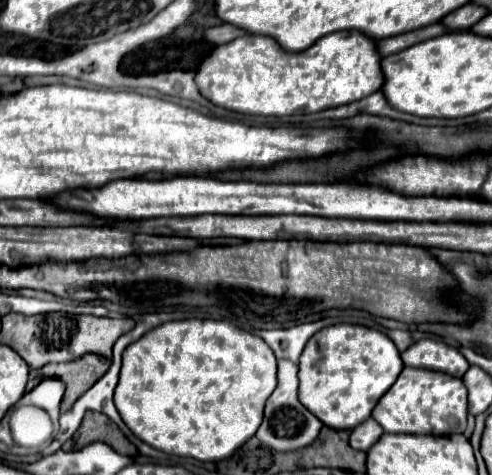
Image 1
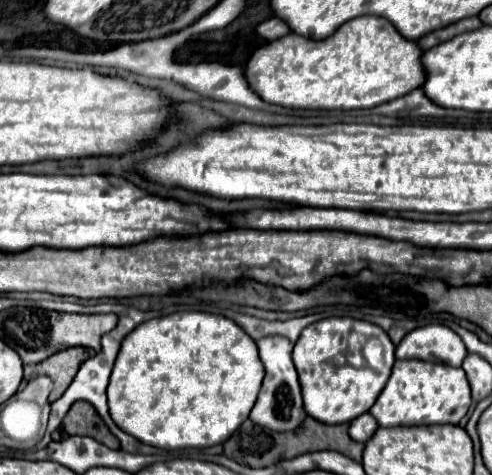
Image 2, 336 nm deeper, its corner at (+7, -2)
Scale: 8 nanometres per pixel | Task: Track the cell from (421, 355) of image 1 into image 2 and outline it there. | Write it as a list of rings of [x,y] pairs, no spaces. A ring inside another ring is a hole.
[[[424,325],[410,331],[396,347],[396,359],[424,359],[460,367],[468,355],[460,335],[446,325]]]

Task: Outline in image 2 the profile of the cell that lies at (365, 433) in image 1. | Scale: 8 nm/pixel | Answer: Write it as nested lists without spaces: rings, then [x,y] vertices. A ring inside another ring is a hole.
[[[364,413],[364,415],[356,417],[356,419],[350,423],[350,437],[352,437],[354,441],[366,443],[366,441],[374,435],[376,429],[378,429],[378,421],[376,421],[370,413]]]

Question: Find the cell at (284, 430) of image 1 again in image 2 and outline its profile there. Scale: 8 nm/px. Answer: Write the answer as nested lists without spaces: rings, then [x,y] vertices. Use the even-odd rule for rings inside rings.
[[[262,337],[256,345],[260,351],[260,359],[266,367],[266,377],[264,377],[258,401],[256,401],[254,409],[250,411],[250,419],[256,425],[262,425],[262,427],[268,427],[274,431],[292,431],[306,417],[302,393],[300,393],[300,383],[298,383],[298,373],[292,363],[294,343],[286,341],[286,337]]]

